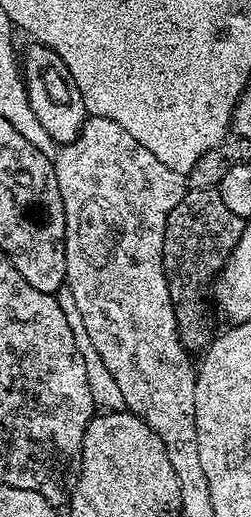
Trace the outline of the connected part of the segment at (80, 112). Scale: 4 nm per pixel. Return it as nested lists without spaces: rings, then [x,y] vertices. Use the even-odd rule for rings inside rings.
[[[32,42],[30,46],[31,48],[21,55],[21,78],[27,90],[29,105],[33,105],[37,121],[41,121],[45,133],[49,133],[49,137],[53,137],[57,145],[72,143],[83,127],[83,122],[89,118],[85,101],[81,101],[77,85],[73,85],[66,69],[55,58],[51,48],[37,42]]]

